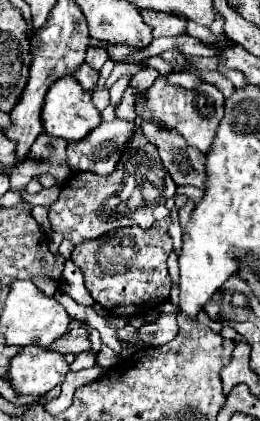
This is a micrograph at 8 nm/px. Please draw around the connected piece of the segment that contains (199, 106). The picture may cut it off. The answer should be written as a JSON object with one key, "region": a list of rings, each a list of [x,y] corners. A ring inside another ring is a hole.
{"region":[[[158,76],[148,90],[138,94],[136,114],[140,120],[176,130],[190,146],[196,146],[202,154],[208,154],[208,146],[212,146],[212,138],[216,136],[216,126],[220,126],[220,118],[224,118],[224,96],[208,82],[200,84],[196,90],[186,90],[168,84],[164,76]]]}

